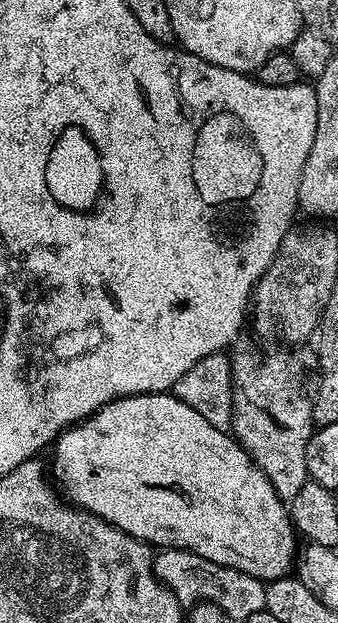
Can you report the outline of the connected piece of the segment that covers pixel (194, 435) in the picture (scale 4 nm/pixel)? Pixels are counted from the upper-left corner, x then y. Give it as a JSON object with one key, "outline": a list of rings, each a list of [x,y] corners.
{"outline":[[[149,392],[146,396],[124,396],[121,400],[115,400],[110,402],[104,408],[99,408],[94,415],[88,416],[86,419],[81,420],[79,424],[74,424],[72,427],[67,428],[66,431],[61,432],[59,436],[56,437],[54,441],[54,447],[51,449],[52,452],[52,468],[50,464],[50,472],[54,477],[56,475],[55,483],[61,484],[64,487],[63,495],[67,497],[69,501],[75,507],[83,508],[85,512],[92,512],[98,518],[102,518],[108,524],[113,524],[115,528],[121,528],[126,534],[130,534],[134,538],[138,538],[142,541],[147,541],[149,545],[155,546],[157,549],[163,550],[165,548],[185,548],[188,552],[193,552],[198,554],[202,558],[206,558],[210,562],[218,562],[218,566],[226,566],[227,568],[233,568],[238,570],[242,574],[250,574],[254,578],[263,580],[265,582],[271,582],[274,580],[285,579],[293,571],[294,565],[298,559],[298,533],[295,528],[292,526],[292,517],[290,515],[290,508],[285,501],[281,500],[280,496],[274,490],[274,486],[270,482],[270,478],[266,478],[266,474],[260,467],[258,467],[250,458],[250,454],[240,445],[239,440],[236,439],[235,435],[229,434],[223,428],[215,428],[210,426],[210,422],[206,422],[206,418],[202,418],[202,414],[198,414],[198,410],[190,410],[190,406],[186,406],[186,402],[182,402],[176,395],[169,394],[168,392]]]}

